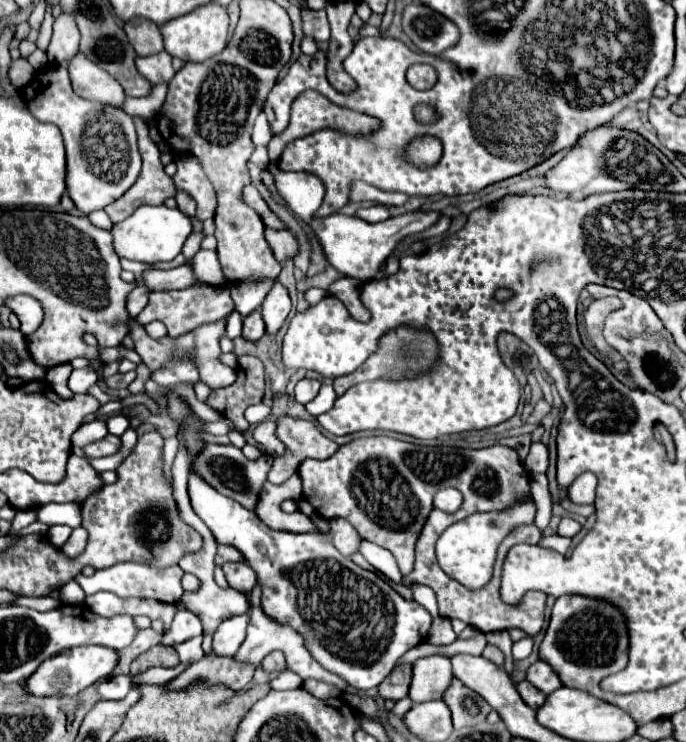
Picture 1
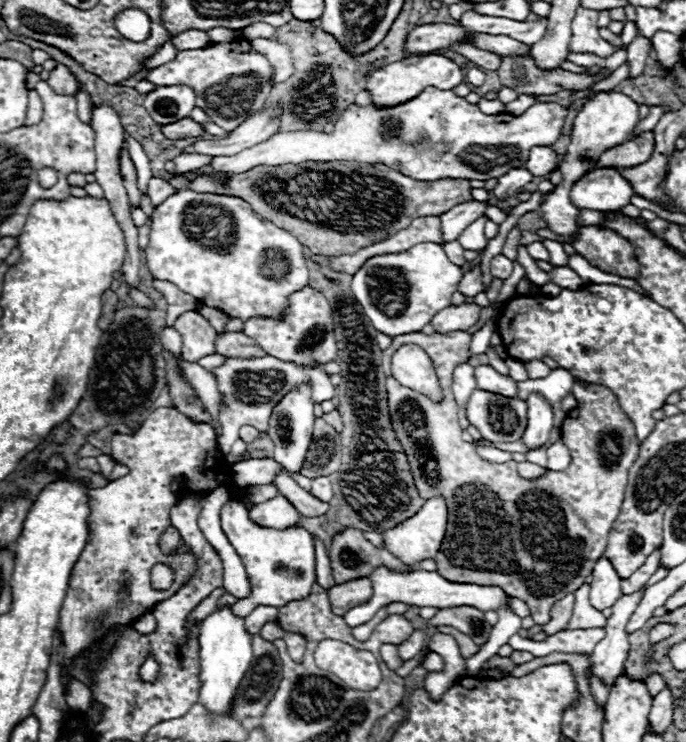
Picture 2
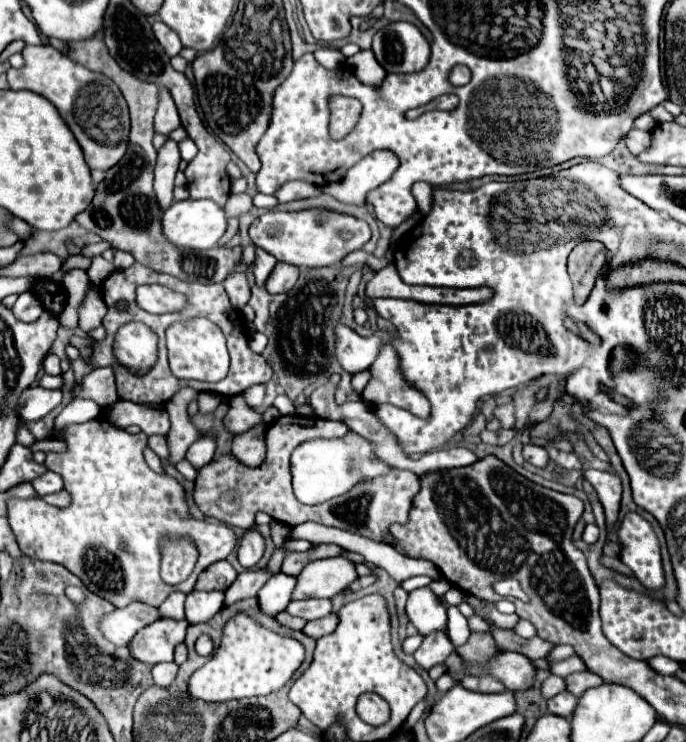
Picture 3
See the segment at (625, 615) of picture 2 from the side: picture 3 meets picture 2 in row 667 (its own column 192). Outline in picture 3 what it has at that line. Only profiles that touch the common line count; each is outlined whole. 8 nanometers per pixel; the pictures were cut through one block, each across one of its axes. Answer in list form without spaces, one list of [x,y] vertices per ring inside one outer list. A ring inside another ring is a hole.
[[[194,590],[192,594],[186,596],[186,620],[190,624],[200,624],[204,620],[210,620],[224,602],[224,592],[198,592]]]

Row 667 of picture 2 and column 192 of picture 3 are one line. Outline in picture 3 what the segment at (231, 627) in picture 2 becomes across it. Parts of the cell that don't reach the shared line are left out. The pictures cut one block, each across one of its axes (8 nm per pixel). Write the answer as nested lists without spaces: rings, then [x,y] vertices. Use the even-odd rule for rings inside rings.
[[[182,200],[174,202],[164,214],[162,214],[162,234],[166,240],[176,248],[192,248],[192,250],[210,250],[218,244],[220,236],[226,230],[226,216],[218,204],[212,204],[210,200]]]

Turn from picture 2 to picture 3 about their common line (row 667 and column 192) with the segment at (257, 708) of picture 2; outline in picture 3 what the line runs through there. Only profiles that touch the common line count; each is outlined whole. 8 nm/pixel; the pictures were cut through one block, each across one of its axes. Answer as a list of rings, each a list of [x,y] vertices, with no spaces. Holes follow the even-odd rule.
[[[102,38],[70,42],[70,46],[72,46],[72,50],[68,52],[70,58],[88,66],[88,70],[100,72],[116,82],[116,86],[120,88],[130,106],[130,118],[132,118],[130,144],[126,156],[106,172],[106,178],[100,182],[94,200],[84,212],[76,216],[76,222],[88,232],[94,232],[102,240],[110,242],[116,250],[130,252],[136,258],[136,262],[148,266],[154,272],[172,274],[186,282],[224,282],[228,274],[234,272],[234,268],[240,264],[244,246],[234,248],[214,246],[210,250],[198,250],[198,252],[176,250],[174,246],[168,246],[166,238],[160,232],[160,208],[156,206],[152,190],[152,170],[156,164],[156,150],[152,146],[154,138],[152,120],[160,102],[160,88],[156,84],[142,82],[132,74],[126,74],[126,70],[122,70],[116,64],[116,60],[108,54],[108,48],[104,46]]]

